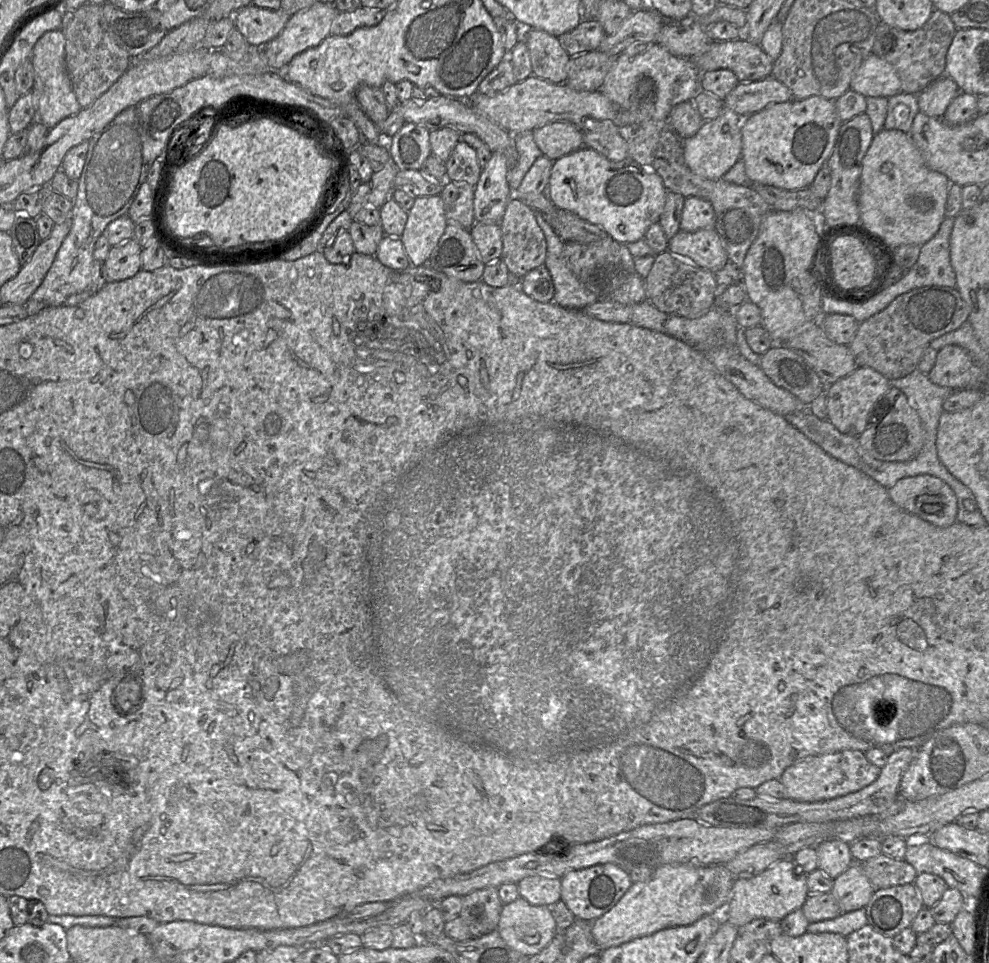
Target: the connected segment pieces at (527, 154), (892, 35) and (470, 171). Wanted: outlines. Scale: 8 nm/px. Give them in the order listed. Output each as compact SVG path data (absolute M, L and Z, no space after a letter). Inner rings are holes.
M532 131L514 133L513 138L518 153L518 160L514 166L510 167L508 182L515 192L530 167L540 156L542 156L542 152L534 141Z
M935 8L925 25L915 31L899 30L880 22L872 54L880 56L894 67L901 81L902 93L919 94L945 75L947 52L957 30L950 15Z
M462 140L456 144L445 166L447 181L473 187L482 171L476 150Z

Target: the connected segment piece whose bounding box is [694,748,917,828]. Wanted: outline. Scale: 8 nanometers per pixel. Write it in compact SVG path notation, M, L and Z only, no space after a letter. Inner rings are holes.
M903 748L887 758L886 765L881 768L879 777L865 788L845 796L818 802L800 802L787 799L767 799L754 797L750 800L735 799L732 796L721 798L702 806L695 819L715 827L727 828L779 828L793 823L822 823L840 821L856 817L882 815L899 796L899 786L905 771L917 755L917 750Z

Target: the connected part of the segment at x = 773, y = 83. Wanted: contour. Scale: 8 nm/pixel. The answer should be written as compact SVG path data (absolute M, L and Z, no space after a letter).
M772 76L738 85L723 100L724 106L742 118L760 112L772 104L793 99L791 91Z

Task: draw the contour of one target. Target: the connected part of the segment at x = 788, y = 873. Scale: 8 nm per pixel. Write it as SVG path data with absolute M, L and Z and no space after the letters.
M783 858L751 877L735 879L724 919L740 927L754 919L781 921L790 912L800 909L809 896L807 875L798 872L790 858Z

